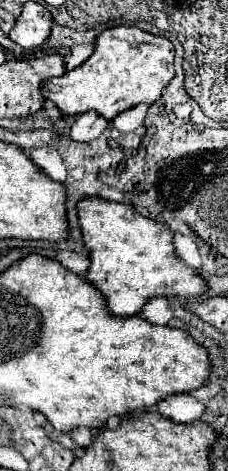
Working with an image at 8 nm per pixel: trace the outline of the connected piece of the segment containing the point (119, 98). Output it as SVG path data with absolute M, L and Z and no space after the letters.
M112 27L96 37L96 51L80 67L66 71L62 77L46 79L42 95L52 99L64 115L96 111L112 121L118 113L138 103L152 105L160 99L164 87L174 77L174 43L166 37L146 33L138 27Z

